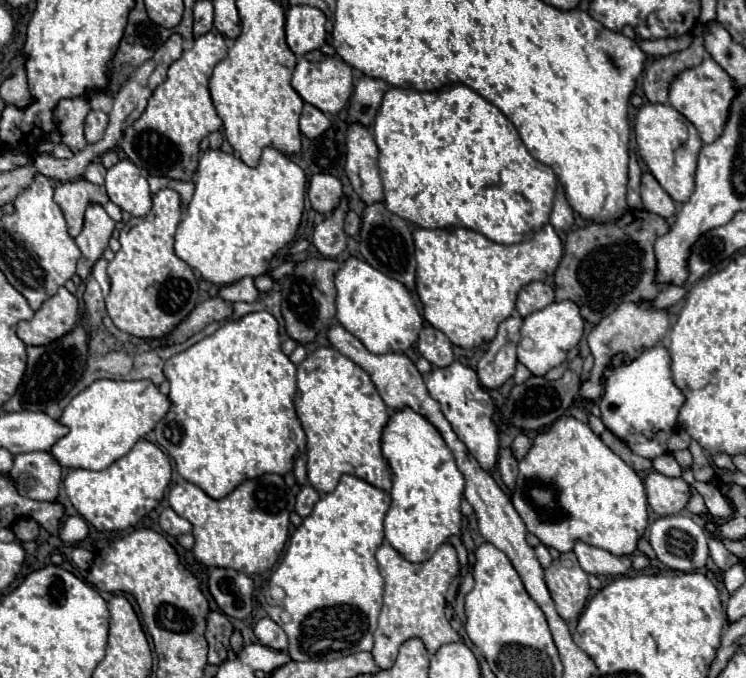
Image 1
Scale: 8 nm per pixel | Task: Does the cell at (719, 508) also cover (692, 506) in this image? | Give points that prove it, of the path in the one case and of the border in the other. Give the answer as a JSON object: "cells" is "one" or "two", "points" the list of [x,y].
{"cells":"two","points":[[690,486],[696,488],[698,494],[704,498],[704,504],[708,508],[708,513]]}

